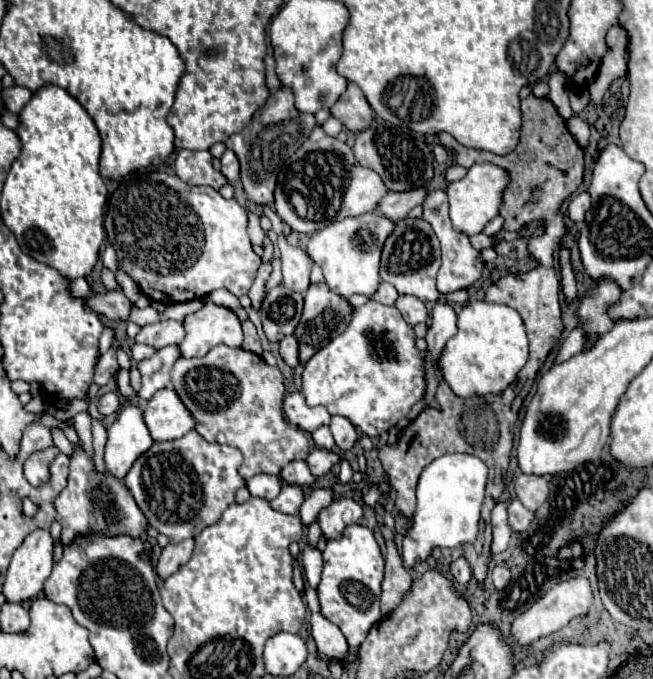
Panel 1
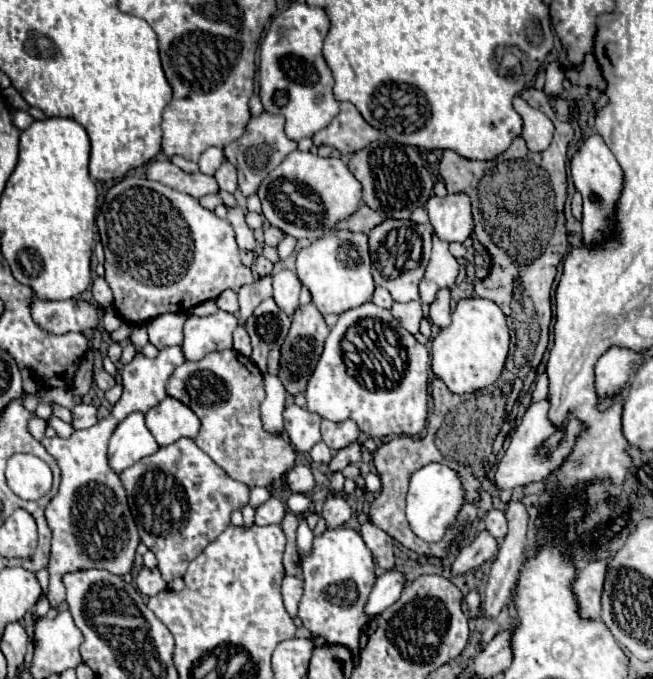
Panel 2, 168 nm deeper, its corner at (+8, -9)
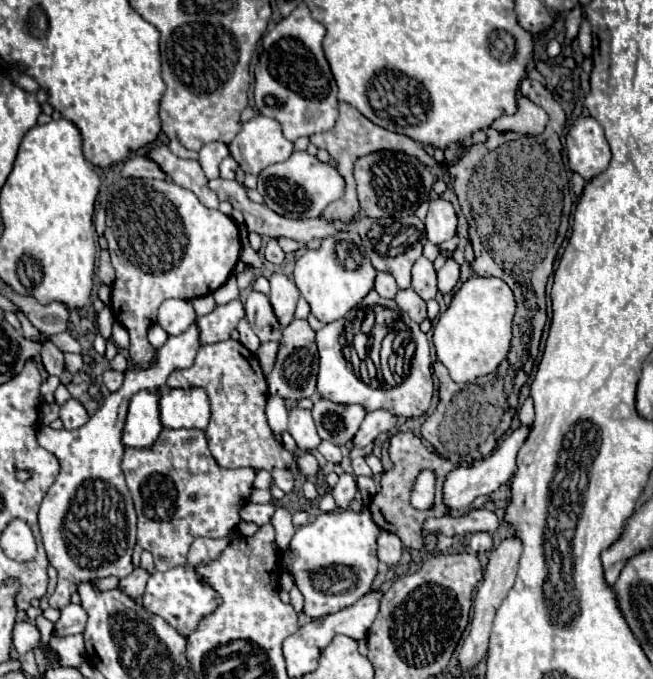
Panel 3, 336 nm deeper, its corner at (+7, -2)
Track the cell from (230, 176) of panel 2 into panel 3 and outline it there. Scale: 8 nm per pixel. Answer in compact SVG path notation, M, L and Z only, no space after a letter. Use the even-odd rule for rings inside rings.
M233 157L223 159L223 163L221 163L221 177L223 179L235 179L235 171L237 171L237 161Z

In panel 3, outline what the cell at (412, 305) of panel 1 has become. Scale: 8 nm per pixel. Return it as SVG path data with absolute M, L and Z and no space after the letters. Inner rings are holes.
M403 289L395 295L395 303L403 313L407 313L415 323L421 323L427 317L425 311L425 301L413 291L413 289Z

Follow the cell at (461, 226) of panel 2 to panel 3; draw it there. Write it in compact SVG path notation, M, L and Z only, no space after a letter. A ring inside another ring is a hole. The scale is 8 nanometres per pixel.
M441 197L429 201L429 213L425 219L427 239L431 243L443 243L457 233L457 213L453 205Z

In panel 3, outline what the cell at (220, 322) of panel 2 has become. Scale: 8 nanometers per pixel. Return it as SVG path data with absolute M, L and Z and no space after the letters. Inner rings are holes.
M231 301L227 305L215 307L215 311L197 317L197 327L199 327L199 341L201 345L217 343L231 339L231 331L237 327L237 321L245 315L243 303L241 301Z

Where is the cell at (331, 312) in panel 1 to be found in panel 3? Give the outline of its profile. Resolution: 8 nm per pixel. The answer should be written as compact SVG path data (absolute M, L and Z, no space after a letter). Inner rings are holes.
M293 319L283 329L283 339L279 343L277 363L275 363L275 369L271 371L271 375L267 377L269 393L279 395L283 399L291 399L291 401L311 397L315 393L317 369L319 369L319 353L317 353L315 329L307 323L307 319Z

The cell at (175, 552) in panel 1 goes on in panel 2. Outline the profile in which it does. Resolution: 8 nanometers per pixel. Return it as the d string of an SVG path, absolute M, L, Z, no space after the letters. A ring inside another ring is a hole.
M142 568L142 570L136 574L134 584L136 584L138 592L144 594L144 596L154 596L154 594L166 590L166 582L162 580L158 568L152 568L152 570L150 570L150 568Z

